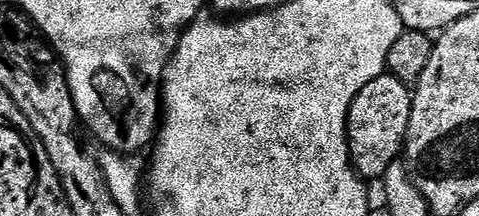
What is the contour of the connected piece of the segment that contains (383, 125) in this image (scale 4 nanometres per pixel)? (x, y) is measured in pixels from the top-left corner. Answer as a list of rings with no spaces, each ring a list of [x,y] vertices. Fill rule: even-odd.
[[[390,73],[378,76],[354,101],[354,105],[348,114],[348,148],[352,158],[352,166],[356,168],[360,178],[365,181],[383,180],[392,162],[401,158],[404,150],[404,141],[408,138],[408,126],[410,125],[410,113],[412,112],[413,92],[409,84],[398,81]]]

